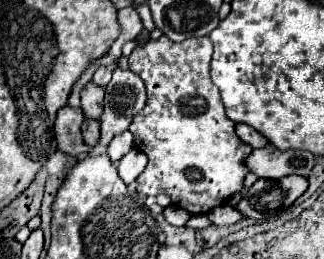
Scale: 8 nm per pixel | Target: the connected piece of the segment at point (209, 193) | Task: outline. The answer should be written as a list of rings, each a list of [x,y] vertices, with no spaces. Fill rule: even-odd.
[[[160,37],[156,41],[148,41],[146,45],[138,45],[128,57],[128,69],[140,75],[148,95],[144,109],[132,119],[130,125],[134,145],[148,155],[148,165],[136,179],[136,191],[154,197],[166,193],[172,199],[172,205],[182,207],[192,215],[206,215],[210,209],[228,203],[234,193],[242,191],[242,181],[248,173],[244,159],[252,151],[250,145],[240,141],[234,131],[236,123],[224,113],[220,91],[210,81],[210,57],[212,41],[208,37],[192,37],[182,43]]]

